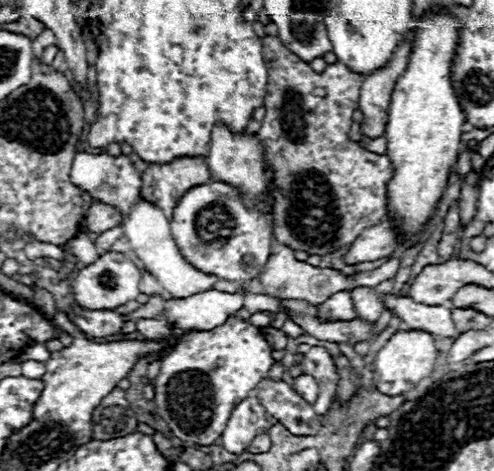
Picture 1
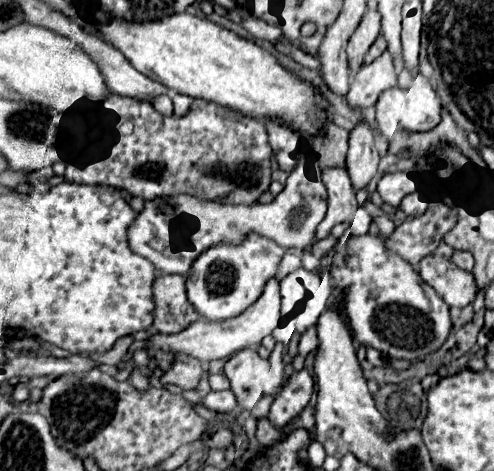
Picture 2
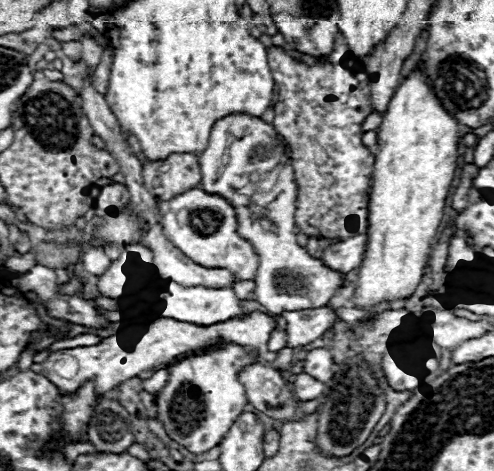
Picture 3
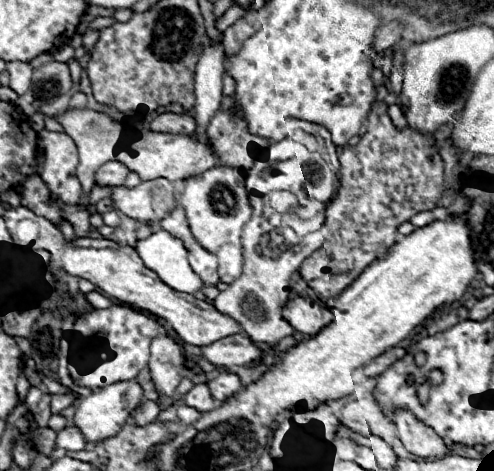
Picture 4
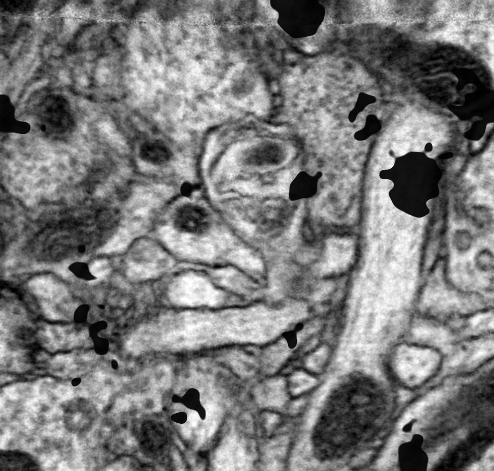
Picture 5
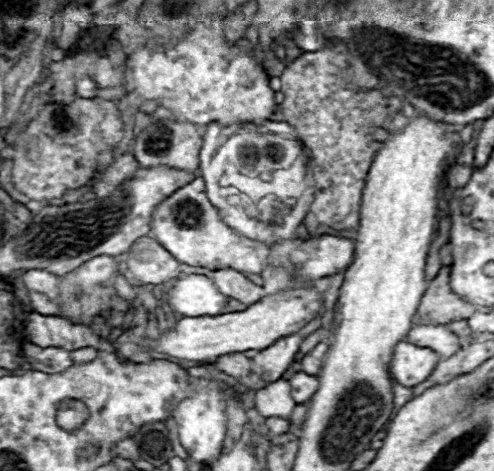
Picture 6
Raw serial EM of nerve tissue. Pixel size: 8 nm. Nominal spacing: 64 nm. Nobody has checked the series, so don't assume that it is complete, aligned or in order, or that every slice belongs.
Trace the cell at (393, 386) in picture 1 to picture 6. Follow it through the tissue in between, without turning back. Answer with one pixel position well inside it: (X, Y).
(411, 365)

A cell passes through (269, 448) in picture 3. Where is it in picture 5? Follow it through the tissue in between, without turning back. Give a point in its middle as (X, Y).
(270, 421)

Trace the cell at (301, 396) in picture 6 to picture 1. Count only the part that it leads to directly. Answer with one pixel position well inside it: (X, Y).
(305, 386)

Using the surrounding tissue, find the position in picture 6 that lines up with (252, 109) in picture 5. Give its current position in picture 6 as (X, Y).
(254, 105)

